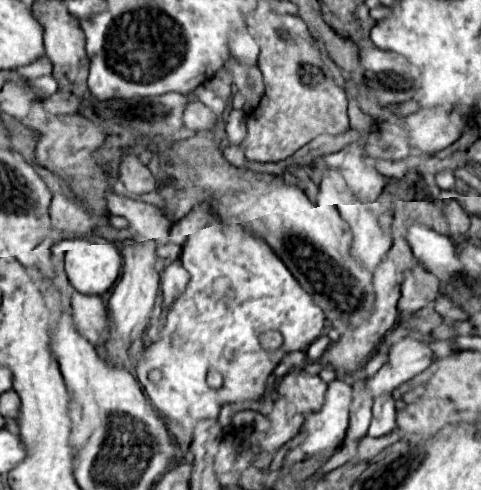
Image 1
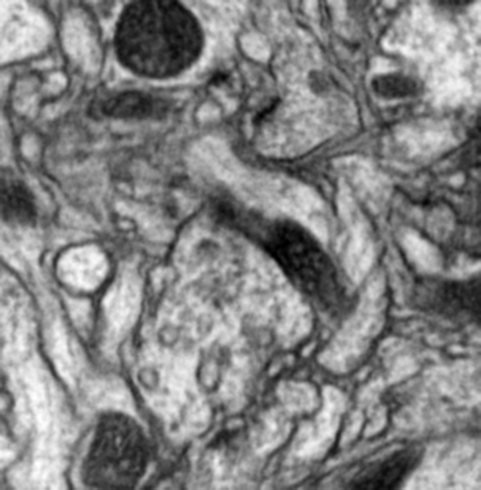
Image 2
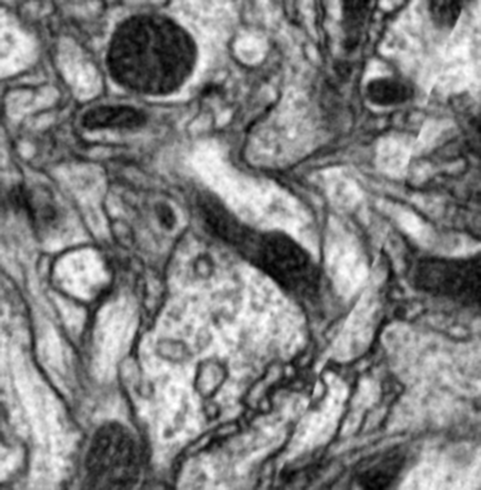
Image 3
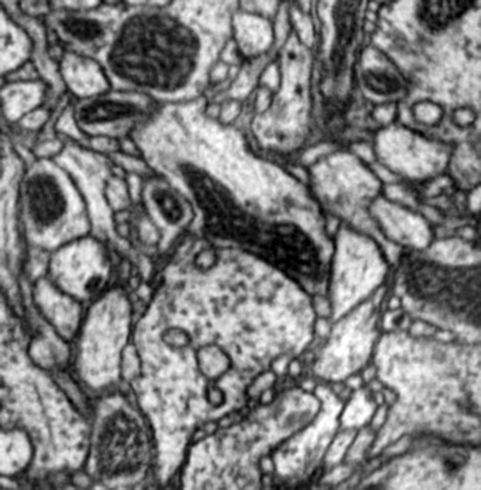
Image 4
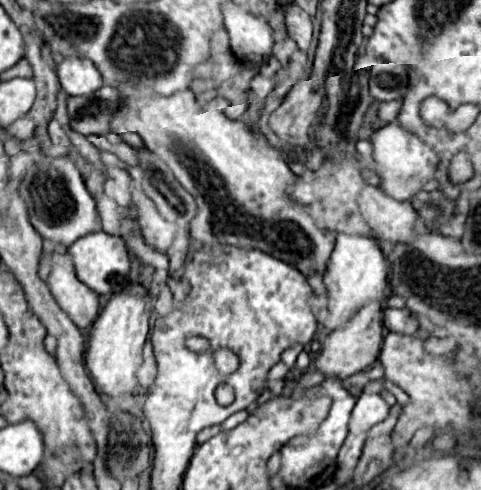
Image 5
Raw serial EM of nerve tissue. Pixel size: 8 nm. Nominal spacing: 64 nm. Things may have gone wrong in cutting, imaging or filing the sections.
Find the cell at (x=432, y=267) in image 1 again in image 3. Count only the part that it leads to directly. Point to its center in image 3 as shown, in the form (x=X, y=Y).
(x=420, y=232)

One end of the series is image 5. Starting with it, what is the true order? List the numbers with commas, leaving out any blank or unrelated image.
5, 4, 3, 2, 1

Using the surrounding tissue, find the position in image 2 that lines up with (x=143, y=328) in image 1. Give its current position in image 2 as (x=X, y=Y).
(x=133, y=326)

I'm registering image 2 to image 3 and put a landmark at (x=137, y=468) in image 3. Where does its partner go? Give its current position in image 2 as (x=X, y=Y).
(x=144, y=461)

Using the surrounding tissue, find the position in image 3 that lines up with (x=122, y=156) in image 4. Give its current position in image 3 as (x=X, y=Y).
(x=115, y=162)

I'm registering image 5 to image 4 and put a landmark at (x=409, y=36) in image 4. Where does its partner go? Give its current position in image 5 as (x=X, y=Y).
(x=407, y=37)

